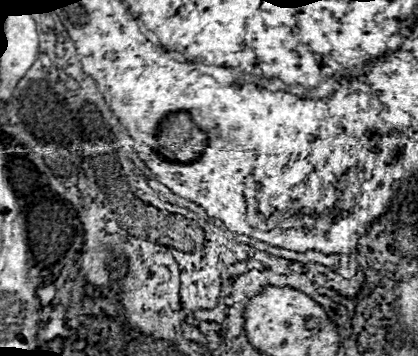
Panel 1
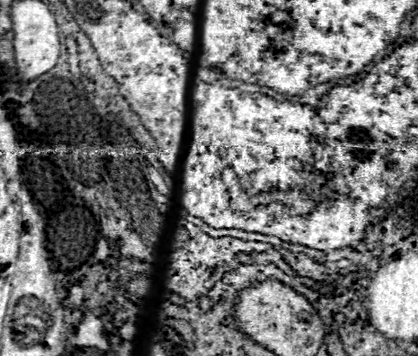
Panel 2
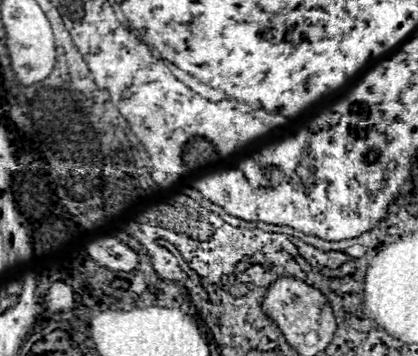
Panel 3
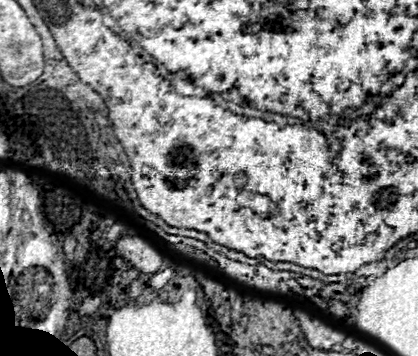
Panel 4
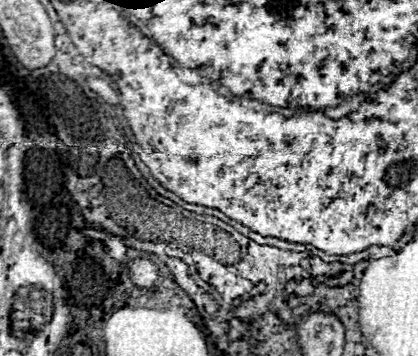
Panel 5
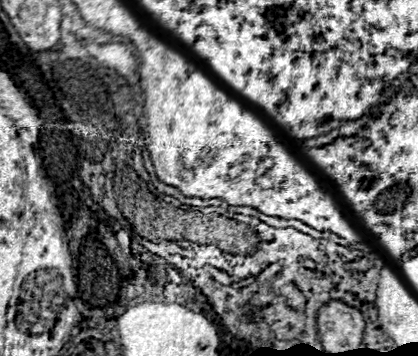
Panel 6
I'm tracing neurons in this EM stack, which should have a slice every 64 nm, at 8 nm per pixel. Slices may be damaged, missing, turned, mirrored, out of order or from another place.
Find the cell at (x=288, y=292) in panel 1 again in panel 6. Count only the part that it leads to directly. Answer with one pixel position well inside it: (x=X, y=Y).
(x=341, y=325)

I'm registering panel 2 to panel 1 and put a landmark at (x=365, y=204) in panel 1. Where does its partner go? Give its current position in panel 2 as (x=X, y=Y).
(x=357, y=200)

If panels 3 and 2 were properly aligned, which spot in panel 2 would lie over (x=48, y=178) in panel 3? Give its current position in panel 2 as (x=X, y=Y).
(x=60, y=163)

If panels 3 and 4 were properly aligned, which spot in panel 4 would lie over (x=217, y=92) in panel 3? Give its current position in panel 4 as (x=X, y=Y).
(x=201, y=86)

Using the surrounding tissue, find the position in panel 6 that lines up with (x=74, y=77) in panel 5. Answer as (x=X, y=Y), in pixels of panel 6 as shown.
(x=84, y=56)

